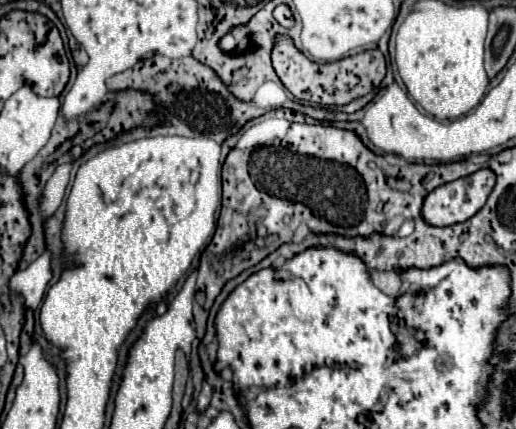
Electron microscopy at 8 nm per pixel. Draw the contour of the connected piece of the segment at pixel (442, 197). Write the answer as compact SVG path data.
M479 170L477 174L471 174L471 176L465 176L461 180L444 184L435 188L425 198L421 216L431 226L451 226L451 224L465 222L481 210L491 194L491 190L493 190L493 186L495 186L495 174L491 170Z

